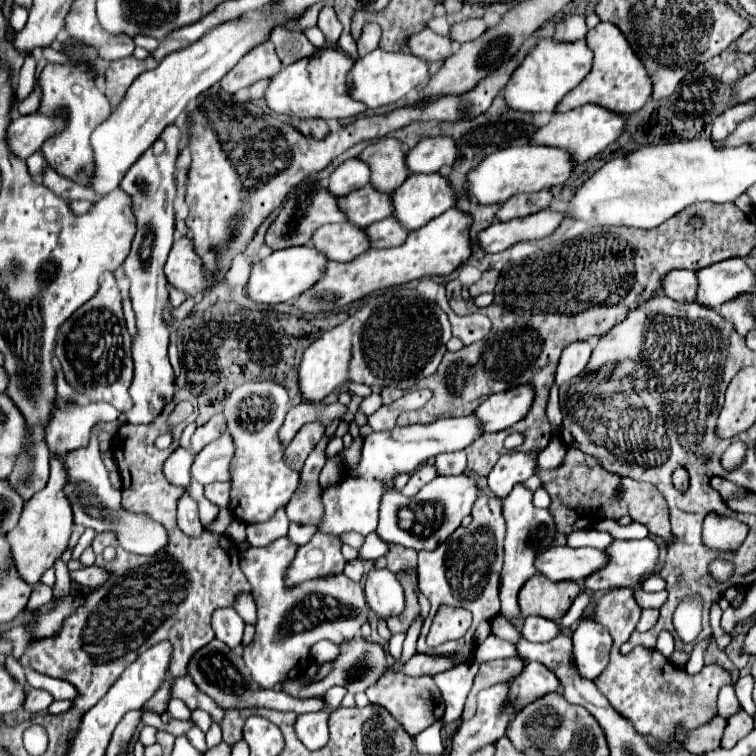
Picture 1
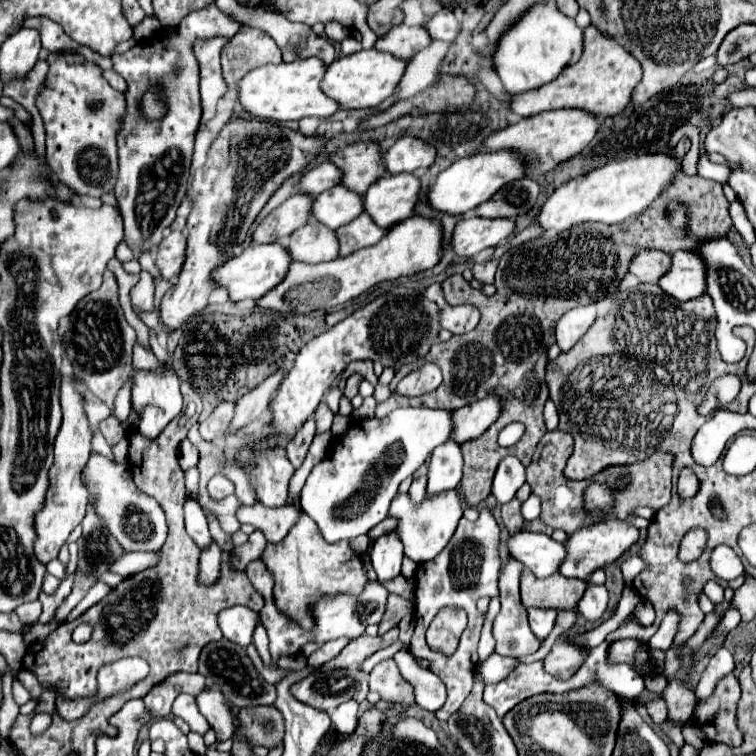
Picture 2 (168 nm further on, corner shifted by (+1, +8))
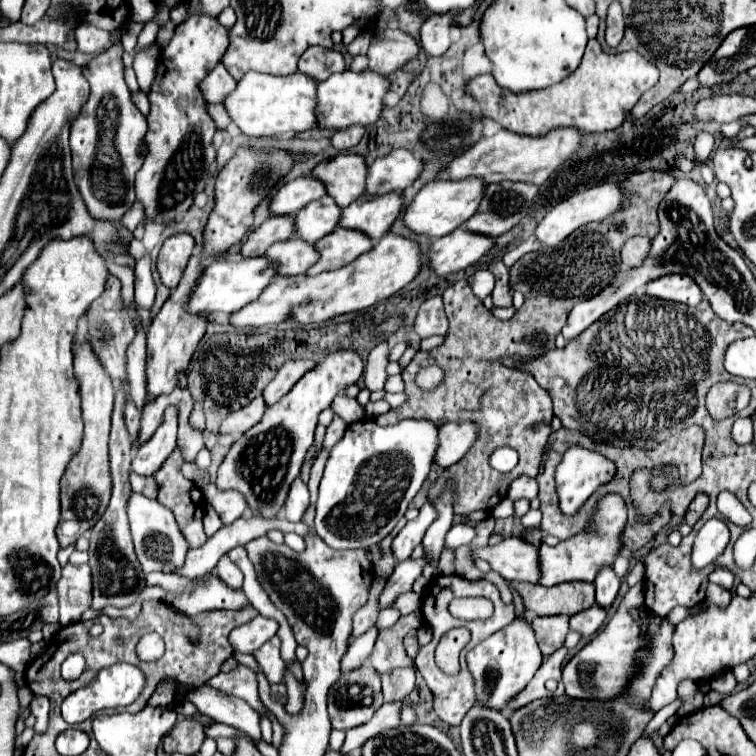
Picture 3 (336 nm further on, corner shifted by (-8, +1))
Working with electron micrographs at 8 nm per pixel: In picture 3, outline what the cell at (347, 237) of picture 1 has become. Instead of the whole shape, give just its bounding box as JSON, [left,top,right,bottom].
[266,236,320,274]

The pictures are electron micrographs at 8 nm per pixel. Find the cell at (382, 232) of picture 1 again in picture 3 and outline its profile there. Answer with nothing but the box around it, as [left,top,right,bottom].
[308,228,374,276]

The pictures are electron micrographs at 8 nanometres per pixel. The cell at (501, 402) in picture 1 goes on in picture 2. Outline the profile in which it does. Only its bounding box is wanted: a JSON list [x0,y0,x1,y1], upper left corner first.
[449,397,501,445]

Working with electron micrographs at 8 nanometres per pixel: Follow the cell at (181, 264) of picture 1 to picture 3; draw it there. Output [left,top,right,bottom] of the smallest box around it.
[158,234,194,290]

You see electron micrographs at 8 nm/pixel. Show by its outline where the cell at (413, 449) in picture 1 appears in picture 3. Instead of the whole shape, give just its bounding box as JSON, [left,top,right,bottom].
[314,418,440,550]

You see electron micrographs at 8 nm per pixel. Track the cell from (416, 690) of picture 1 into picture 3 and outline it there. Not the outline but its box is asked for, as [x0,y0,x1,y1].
[382,668,414,702]

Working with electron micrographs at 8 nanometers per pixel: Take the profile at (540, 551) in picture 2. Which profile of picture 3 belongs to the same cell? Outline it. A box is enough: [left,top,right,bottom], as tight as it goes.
[472,538,540,584]

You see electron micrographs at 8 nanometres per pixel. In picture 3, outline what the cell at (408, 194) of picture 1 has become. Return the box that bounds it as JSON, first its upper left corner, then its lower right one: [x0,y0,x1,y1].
[340,192,404,240]

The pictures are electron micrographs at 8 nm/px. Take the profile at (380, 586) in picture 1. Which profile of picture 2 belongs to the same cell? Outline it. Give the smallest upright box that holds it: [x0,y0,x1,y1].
[371,529,403,581]

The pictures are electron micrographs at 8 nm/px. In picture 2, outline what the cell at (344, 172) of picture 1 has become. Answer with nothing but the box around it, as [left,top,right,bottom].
[295,161,341,197]

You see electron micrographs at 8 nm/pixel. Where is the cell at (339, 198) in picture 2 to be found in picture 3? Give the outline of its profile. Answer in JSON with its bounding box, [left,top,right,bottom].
[296,196,342,244]

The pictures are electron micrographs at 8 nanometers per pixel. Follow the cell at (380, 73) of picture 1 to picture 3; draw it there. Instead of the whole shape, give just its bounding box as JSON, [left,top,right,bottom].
[316,70,392,128]

